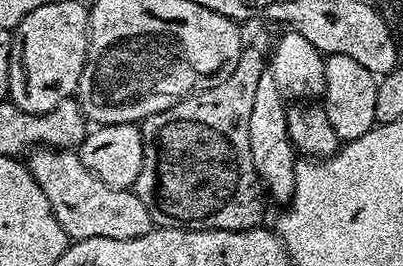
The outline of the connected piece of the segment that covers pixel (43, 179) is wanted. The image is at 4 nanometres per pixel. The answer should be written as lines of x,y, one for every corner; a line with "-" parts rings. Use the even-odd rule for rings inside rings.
39,150
35,154
29,160
33,178
49,198
57,222
61,222
72,241
89,238
132,240
152,232
151,215
145,210
145,202
141,202
134,191
105,186
79,161
78,151

